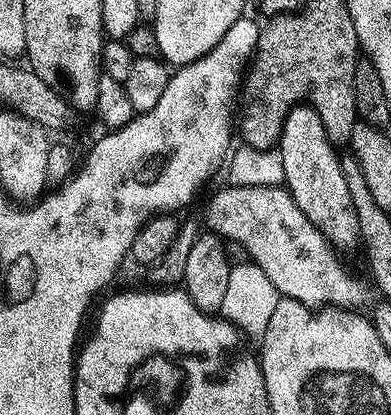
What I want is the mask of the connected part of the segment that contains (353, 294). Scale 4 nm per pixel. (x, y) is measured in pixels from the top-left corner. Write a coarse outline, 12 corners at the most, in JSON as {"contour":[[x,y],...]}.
{"contour":[[225,186],[206,227],[280,297],[359,310],[363,284],[286,187]]}

